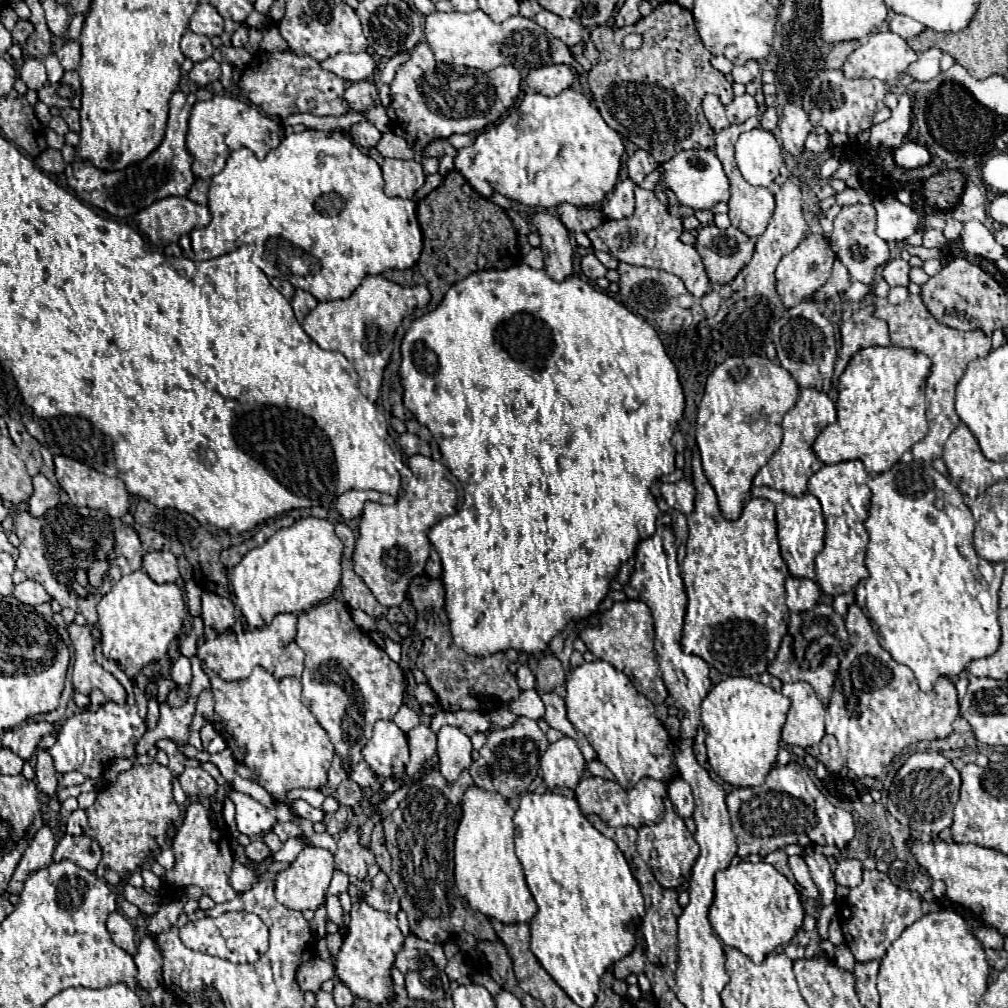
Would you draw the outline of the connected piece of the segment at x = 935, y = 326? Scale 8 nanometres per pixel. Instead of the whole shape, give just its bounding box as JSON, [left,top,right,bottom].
[873,293,991,463]

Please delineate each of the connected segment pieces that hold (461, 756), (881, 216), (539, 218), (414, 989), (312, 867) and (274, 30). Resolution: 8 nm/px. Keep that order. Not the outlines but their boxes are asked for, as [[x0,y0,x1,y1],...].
[[437,725,471,783],[873,197,919,241],[531,213,573,281],[395,935,449,1003],[275,847,335,911],[259,25,289,51]]

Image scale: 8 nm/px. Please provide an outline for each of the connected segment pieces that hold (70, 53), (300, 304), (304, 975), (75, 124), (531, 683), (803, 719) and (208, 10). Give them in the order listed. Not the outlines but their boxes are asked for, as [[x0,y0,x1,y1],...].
[[57,41,81,71],[291,289,317,321],[297,955,335,993],[61,107,79,133],[517,665,535,689],[781,681,825,749],[189,3,223,37]]

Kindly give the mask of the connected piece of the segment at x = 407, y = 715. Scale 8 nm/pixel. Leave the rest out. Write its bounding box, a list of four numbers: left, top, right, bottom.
[393,705,421,731]

